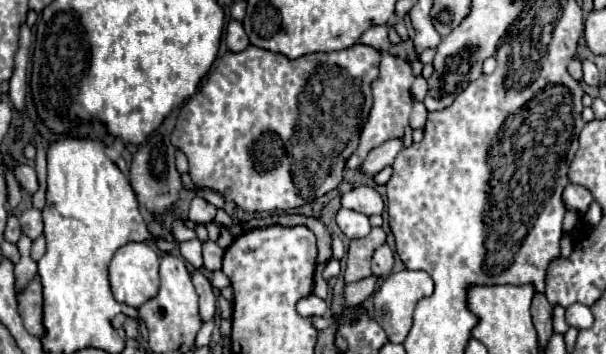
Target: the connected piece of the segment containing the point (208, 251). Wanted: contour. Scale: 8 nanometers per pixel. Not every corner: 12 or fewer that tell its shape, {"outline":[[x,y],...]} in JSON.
{"outline":[[214,241],[204,247],[204,267],[218,271],[224,251]]}

